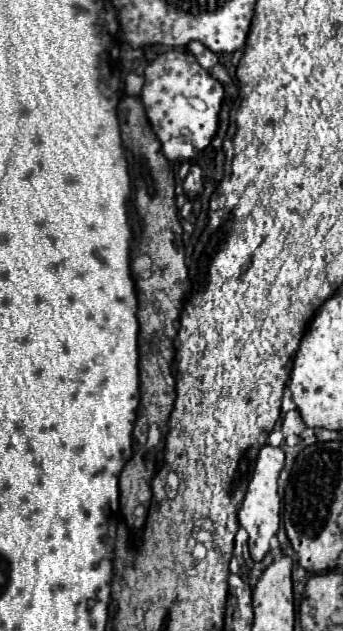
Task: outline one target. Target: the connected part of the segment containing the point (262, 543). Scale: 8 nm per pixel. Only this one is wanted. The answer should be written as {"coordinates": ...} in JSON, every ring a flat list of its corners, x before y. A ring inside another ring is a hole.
{"coordinates":[[271,445,261,447,259,457,257,457,257,465,255,465,255,471,253,471,253,479,249,483,245,501,239,509,239,523,249,533,249,551,251,551,251,557,255,561,261,561,267,555,269,541,271,541,271,537,277,535,277,529,279,529,281,499,279,499,279,493,277,493,277,477,283,469,283,463,285,463,285,455,283,455,281,447,271,447]]}

